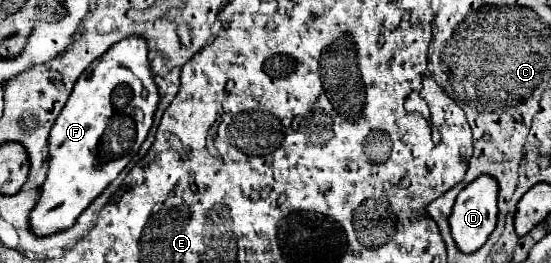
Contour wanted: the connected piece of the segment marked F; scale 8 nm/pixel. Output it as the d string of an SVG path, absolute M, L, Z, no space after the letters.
M139 35L125 37L83 71L49 135L49 173L45 183L41 185L39 203L35 205L31 215L33 233L49 235L63 231L75 223L75 219L87 209L87 205L123 171L123 167L139 151L153 125L153 115L159 101L161 93L153 79L149 45Z

